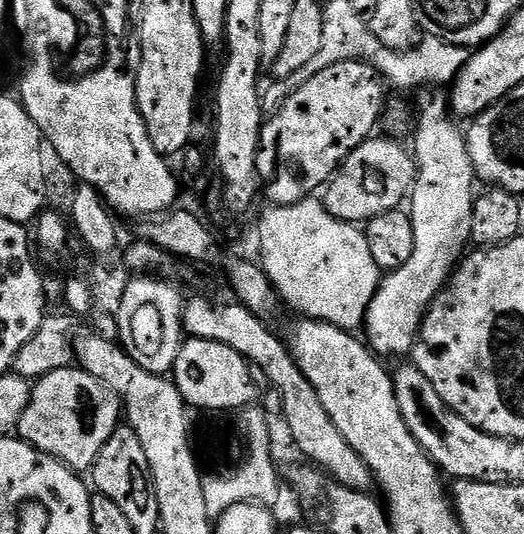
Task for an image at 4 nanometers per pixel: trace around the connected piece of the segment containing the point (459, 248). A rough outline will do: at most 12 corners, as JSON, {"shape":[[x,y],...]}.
{"shape":[[448,106],[415,123],[414,254],[363,326],[408,356],[472,237],[476,173]]}

